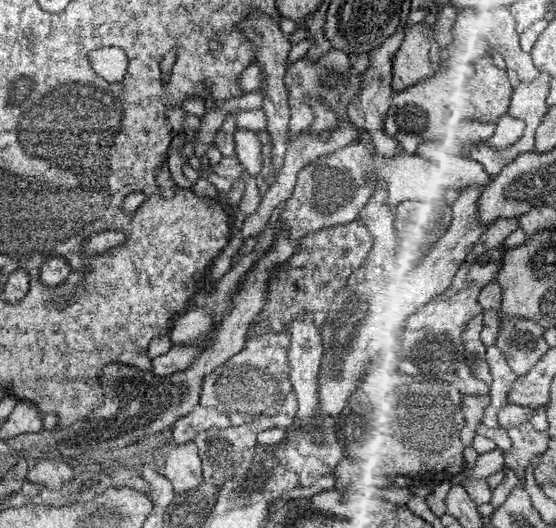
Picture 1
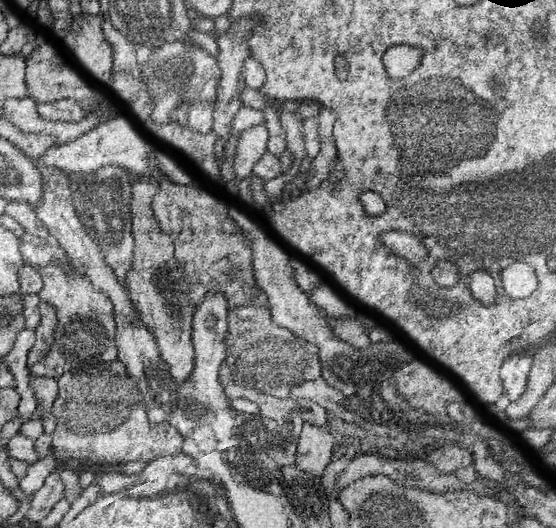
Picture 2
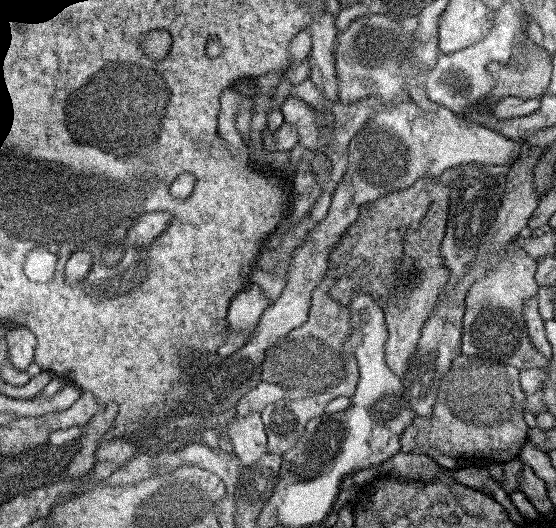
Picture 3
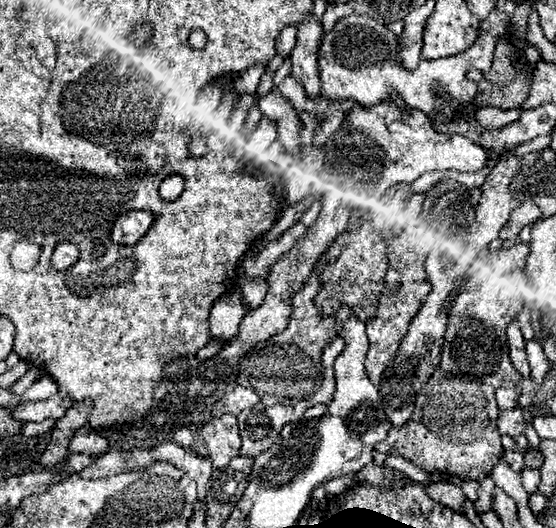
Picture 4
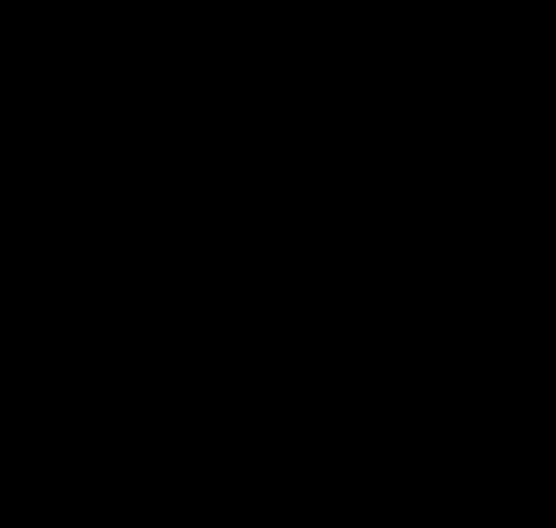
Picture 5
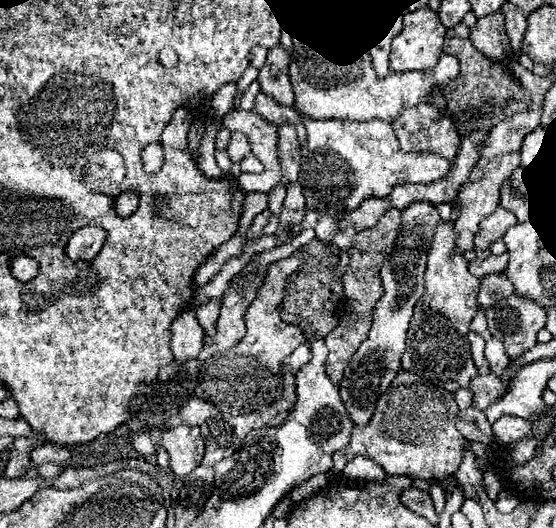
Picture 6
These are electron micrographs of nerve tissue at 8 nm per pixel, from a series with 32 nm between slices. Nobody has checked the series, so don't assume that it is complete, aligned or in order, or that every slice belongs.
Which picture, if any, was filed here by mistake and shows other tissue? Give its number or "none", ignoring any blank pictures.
none

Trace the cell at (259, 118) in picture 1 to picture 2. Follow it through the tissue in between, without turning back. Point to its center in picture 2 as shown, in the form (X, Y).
(244, 119)

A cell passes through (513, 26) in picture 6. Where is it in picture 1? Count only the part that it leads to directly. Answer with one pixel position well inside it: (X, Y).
(529, 38)

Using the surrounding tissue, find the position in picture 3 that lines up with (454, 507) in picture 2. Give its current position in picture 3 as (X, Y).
(112, 503)

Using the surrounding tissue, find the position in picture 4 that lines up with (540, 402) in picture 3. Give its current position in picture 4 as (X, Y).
(516, 423)

